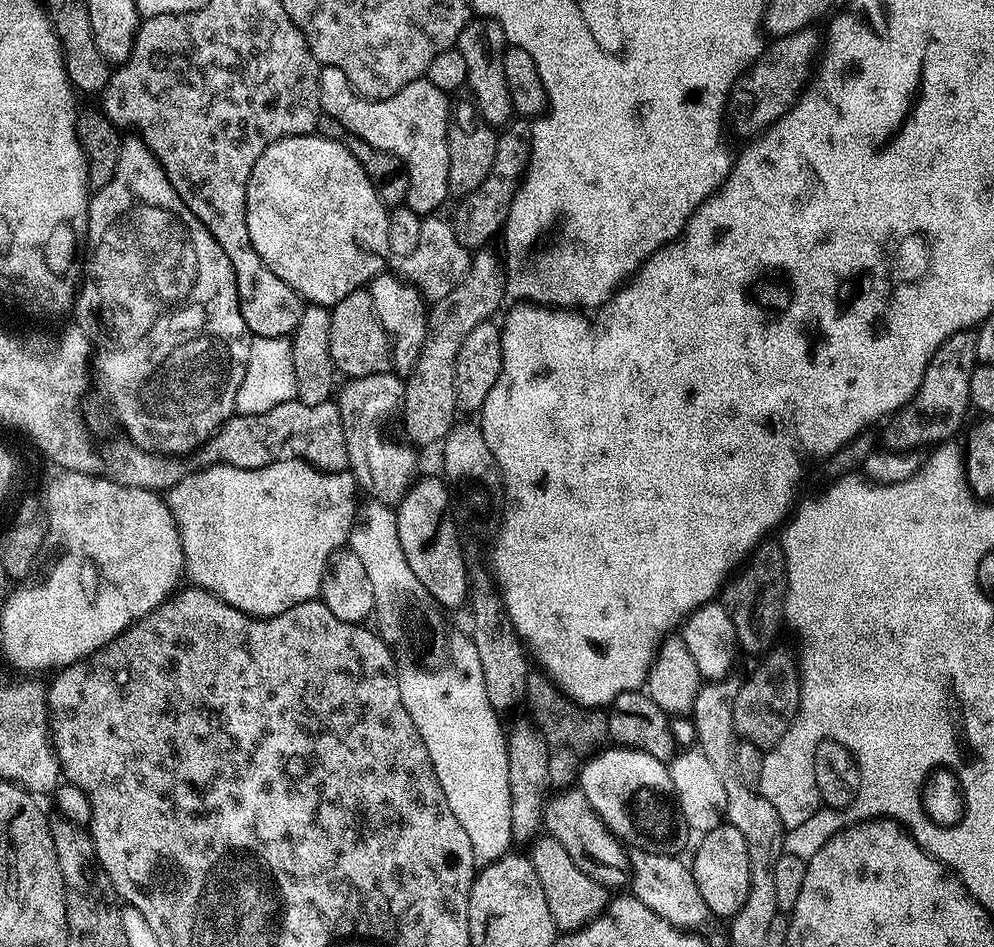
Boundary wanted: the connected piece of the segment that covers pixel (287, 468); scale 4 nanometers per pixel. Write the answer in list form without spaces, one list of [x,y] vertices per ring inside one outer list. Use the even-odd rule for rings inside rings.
[[[279,460],[261,468],[214,464],[205,469],[193,476],[185,475],[166,492],[166,503],[182,542],[187,579],[257,618],[277,616],[282,610],[317,599],[333,552],[349,543],[357,515],[357,481],[347,471],[324,472],[305,460]]]

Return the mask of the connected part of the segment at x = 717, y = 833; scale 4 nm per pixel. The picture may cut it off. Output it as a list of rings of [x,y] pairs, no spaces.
[[[723,822],[699,837],[700,845],[690,859],[690,871],[702,894],[702,902],[713,917],[731,918],[742,910],[749,890],[750,860],[746,854],[746,838],[730,823]]]

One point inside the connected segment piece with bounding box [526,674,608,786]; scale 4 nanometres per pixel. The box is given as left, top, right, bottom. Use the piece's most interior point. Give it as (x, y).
(571, 731)

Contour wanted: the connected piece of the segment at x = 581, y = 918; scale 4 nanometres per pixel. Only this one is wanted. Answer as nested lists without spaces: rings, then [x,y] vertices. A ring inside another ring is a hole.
[[[540,834],[531,841],[531,848],[530,859],[534,866],[534,874],[538,874],[542,894],[546,896],[546,906],[550,908],[557,929],[581,928],[589,920],[600,915],[606,906],[606,890],[587,872],[574,866],[574,858],[570,858],[570,854],[562,850],[562,842],[547,834]]]

